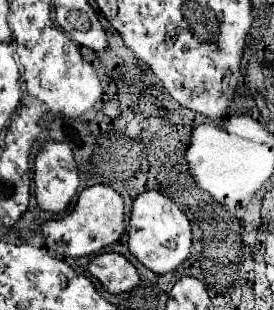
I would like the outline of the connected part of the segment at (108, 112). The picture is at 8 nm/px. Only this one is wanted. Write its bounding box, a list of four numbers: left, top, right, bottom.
[100,96,120,120]

